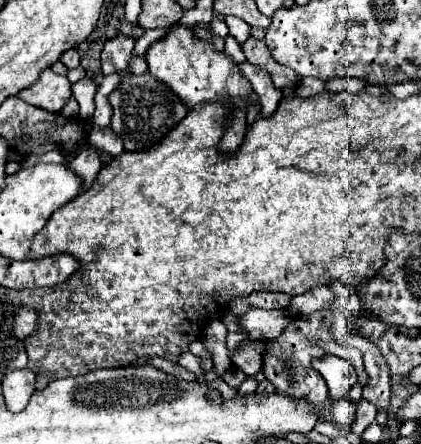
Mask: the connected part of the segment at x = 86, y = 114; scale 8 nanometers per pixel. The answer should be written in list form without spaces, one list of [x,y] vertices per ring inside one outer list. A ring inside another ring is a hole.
[[[87,76],[73,86],[73,98],[81,106],[81,118],[91,118],[93,116],[93,110],[95,110],[93,96],[95,96],[95,92],[97,92],[97,84]]]

